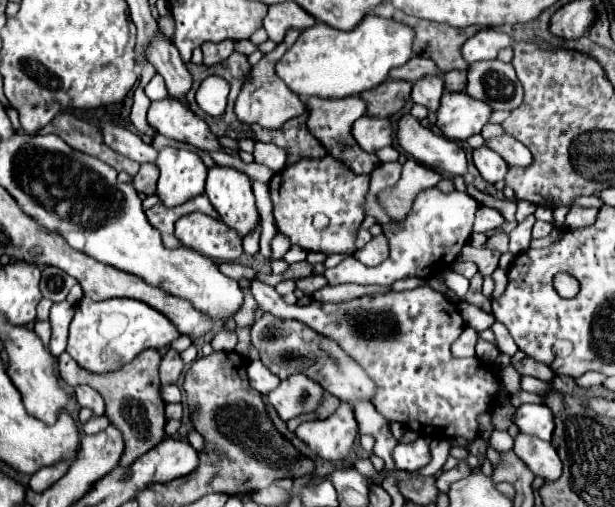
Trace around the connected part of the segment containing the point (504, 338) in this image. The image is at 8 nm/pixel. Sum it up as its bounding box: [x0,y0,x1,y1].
[492,322,518,356]

